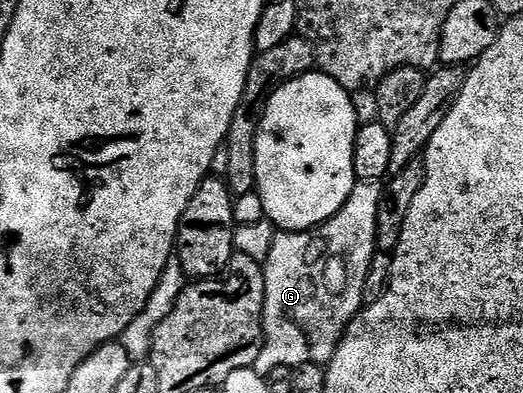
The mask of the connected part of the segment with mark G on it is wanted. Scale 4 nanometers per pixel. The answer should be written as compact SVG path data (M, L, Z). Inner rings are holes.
M358 182L341 211L324 225L303 233L276 232L272 250L262 264L265 275L263 336L291 341L283 353L292 366L301 363L326 366L349 323L364 308L365 275L369 275L369 263L377 252L377 207L383 191L380 182Z

